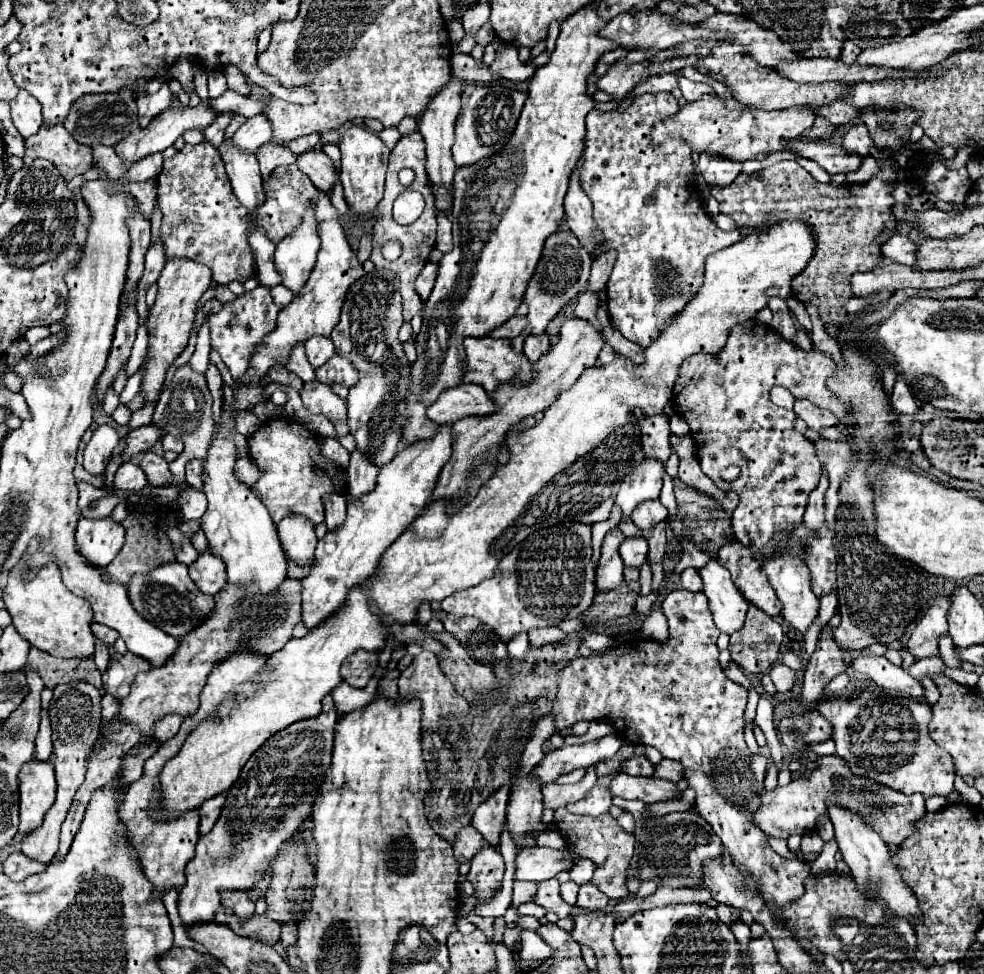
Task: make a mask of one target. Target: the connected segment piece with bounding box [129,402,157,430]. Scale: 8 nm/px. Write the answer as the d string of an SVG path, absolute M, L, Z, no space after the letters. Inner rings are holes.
M147 402L147 404L143 404L143 408L139 408L137 412L133 412L133 418L131 418L131 422L129 422L129 428L133 430L133 428L137 428L137 426L147 426L147 424L151 424L155 404L157 404L157 402Z

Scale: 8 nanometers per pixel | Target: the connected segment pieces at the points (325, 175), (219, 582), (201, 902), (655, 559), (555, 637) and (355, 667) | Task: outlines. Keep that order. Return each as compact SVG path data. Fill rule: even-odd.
M309 150L309 152L299 154L297 166L299 166L301 172L305 172L305 174L311 178L311 182L313 182L321 192L331 194L335 182L339 180L339 170L335 168L333 160L331 160L327 154L323 154L323 152Z
M209 550L189 566L189 576L205 594L217 594L225 588L225 564L221 564L221 558L209 554Z
M321 712L315 718L299 720L293 726L273 734L269 742L265 742L243 766L239 780L227 790L227 800L221 810L219 820L213 830L199 838L195 858L187 866L187 882L179 892L177 908L181 926L185 930L213 922L215 912L221 906L221 894L227 890L251 890L259 880L265 878L271 862L277 858L283 842L295 836L299 828L309 820L315 800L319 796L321 784L325 780L325 772L331 766L331 750L333 750L333 734L337 724L337 712Z
M661 522L661 526L643 532L643 538L649 544L649 560L647 560L649 564L663 564L663 560L667 556L667 536L665 536L665 528L667 528L667 524Z
M541 628L533 630L529 634L529 642L533 648L543 648L549 644L561 644L567 638L567 634L561 628Z
M357 650L357 654L351 654L341 668L341 676L347 684L355 688L365 688L365 684L371 680L371 676L379 670L377 654L369 654L365 650Z

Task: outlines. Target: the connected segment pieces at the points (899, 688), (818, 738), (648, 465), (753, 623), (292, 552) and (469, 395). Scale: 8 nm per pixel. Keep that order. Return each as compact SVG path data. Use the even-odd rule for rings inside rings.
M857 656L853 660L853 670L857 670L863 678L873 680L881 688L897 692L899 696L925 696L923 684L909 676L901 666L891 664L885 656Z
M817 710L801 716L789 716L779 722L781 742L787 748L797 748L803 744L825 742L833 736L833 726Z
M645 458L645 462L641 462L641 470L627 474L627 478L621 482L621 490L615 496L615 504L621 508L621 518L629 520L641 502L659 498L661 482L663 466L653 462L653 458Z
M749 604L743 628L731 634L731 660L735 660L745 672L765 672L779 660L781 642L781 624Z
M295 514L287 516L277 524L277 532L285 554L297 566L307 566L313 562L317 536L315 536L313 524L307 518L301 518Z
M457 384L439 394L439 398L427 408L427 418L437 424L455 424L457 420L473 414L489 414L493 404L481 386Z

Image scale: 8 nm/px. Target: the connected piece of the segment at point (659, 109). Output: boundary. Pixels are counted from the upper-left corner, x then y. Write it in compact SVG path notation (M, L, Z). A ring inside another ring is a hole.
M659 92L637 96L635 102L623 112L591 110L587 114L587 148L585 166L581 168L581 186L593 202L593 220L603 236L603 244L595 252L597 256L605 254L611 248L619 252L607 282L609 318L611 324L627 340L639 346L647 346L647 342L653 342L653 338L657 338L657 330L665 324L665 318L681 310L681 306L685 306L685 302L693 298L697 286L701 286L703 282L705 258L741 240L739 230L723 232L715 226L715 222L705 212L697 188L687 184L687 174L693 172L693 160L689 148L683 142L677 142L677 138L673 138L671 146L669 142L665 142L665 146L661 146L661 150L653 154L649 130L653 128L653 122L657 122L657 118L665 118L665 114L673 114L673 110L679 110L677 100L669 92ZM647 196L653 196L655 200L647 204Z

